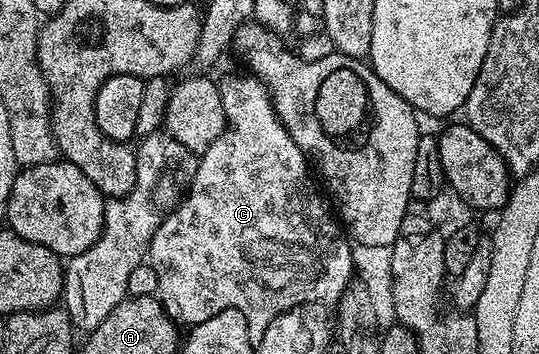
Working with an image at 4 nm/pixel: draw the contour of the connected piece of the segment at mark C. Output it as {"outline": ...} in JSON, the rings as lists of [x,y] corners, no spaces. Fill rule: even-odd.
{"outline":[[[242,72],[239,78],[221,79],[218,91],[226,113],[226,130],[197,159],[198,171],[195,172],[194,179],[190,182],[190,191],[187,194],[185,191],[184,197],[175,206],[174,211],[162,221],[160,228],[156,228],[156,232],[150,241],[150,253],[148,255],[149,266],[158,274],[158,294],[164,299],[167,314],[177,319],[179,323],[186,322],[187,327],[199,326],[204,320],[216,316],[216,312],[236,310],[236,304],[246,302],[246,296],[254,294],[256,292],[254,288],[258,288],[254,272],[256,272],[256,264],[260,264],[260,262],[252,262],[254,256],[260,256],[260,252],[266,252],[266,248],[270,248],[270,240],[274,238],[274,232],[290,232],[290,226],[296,228],[296,224],[298,224],[296,210],[318,208],[319,200],[324,197],[323,191],[317,190],[314,187],[313,180],[310,179],[312,170],[308,165],[307,155],[302,153],[301,148],[292,140],[292,136],[284,128],[284,124],[274,107],[274,101],[271,100],[270,93],[266,91],[264,83],[259,78]]]}

